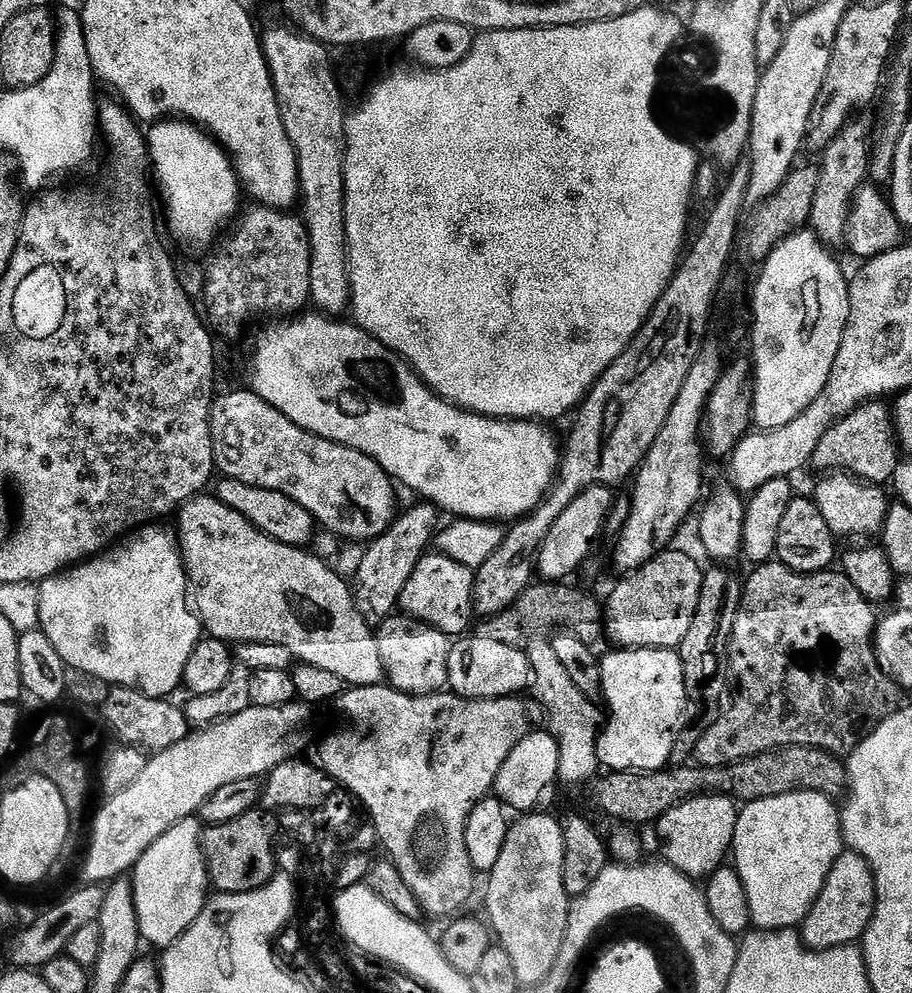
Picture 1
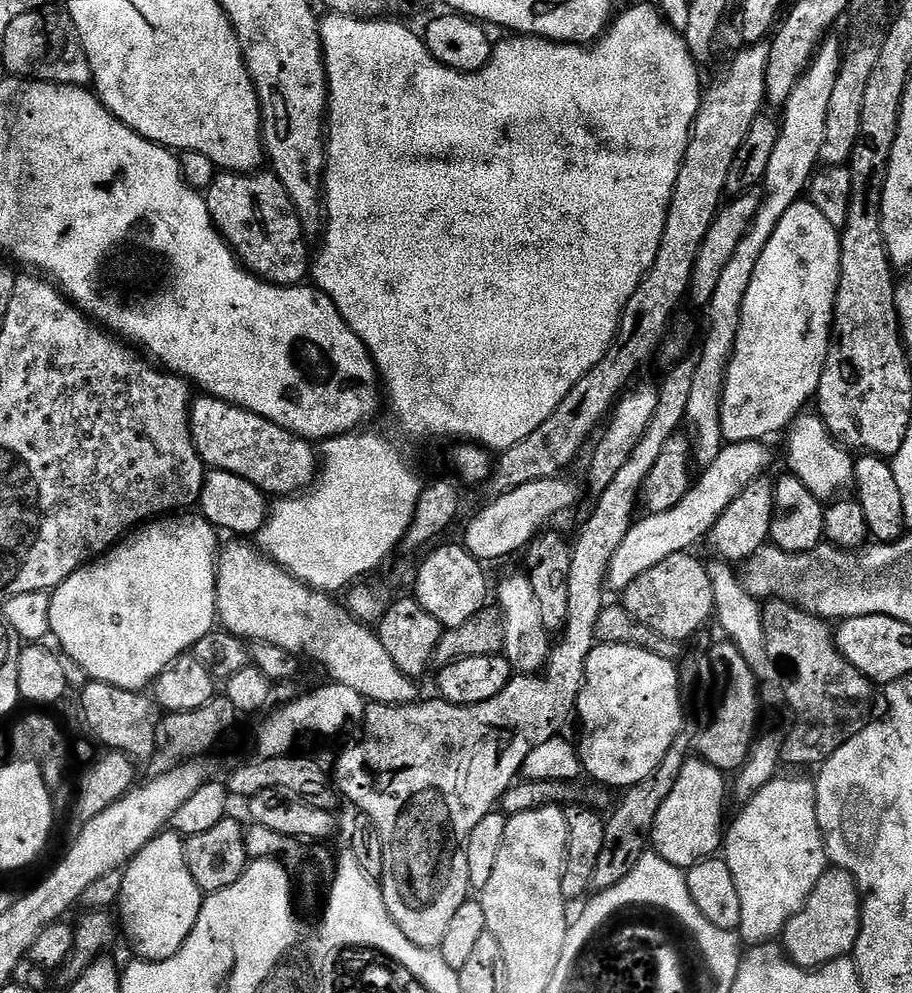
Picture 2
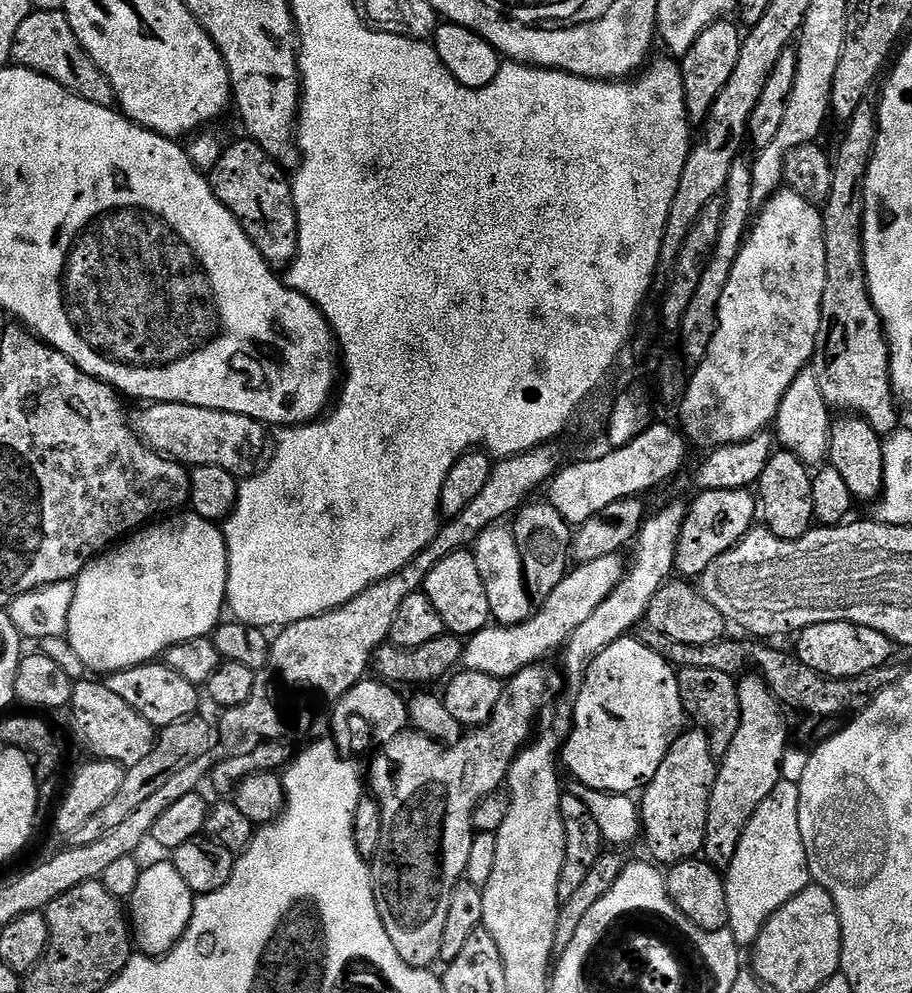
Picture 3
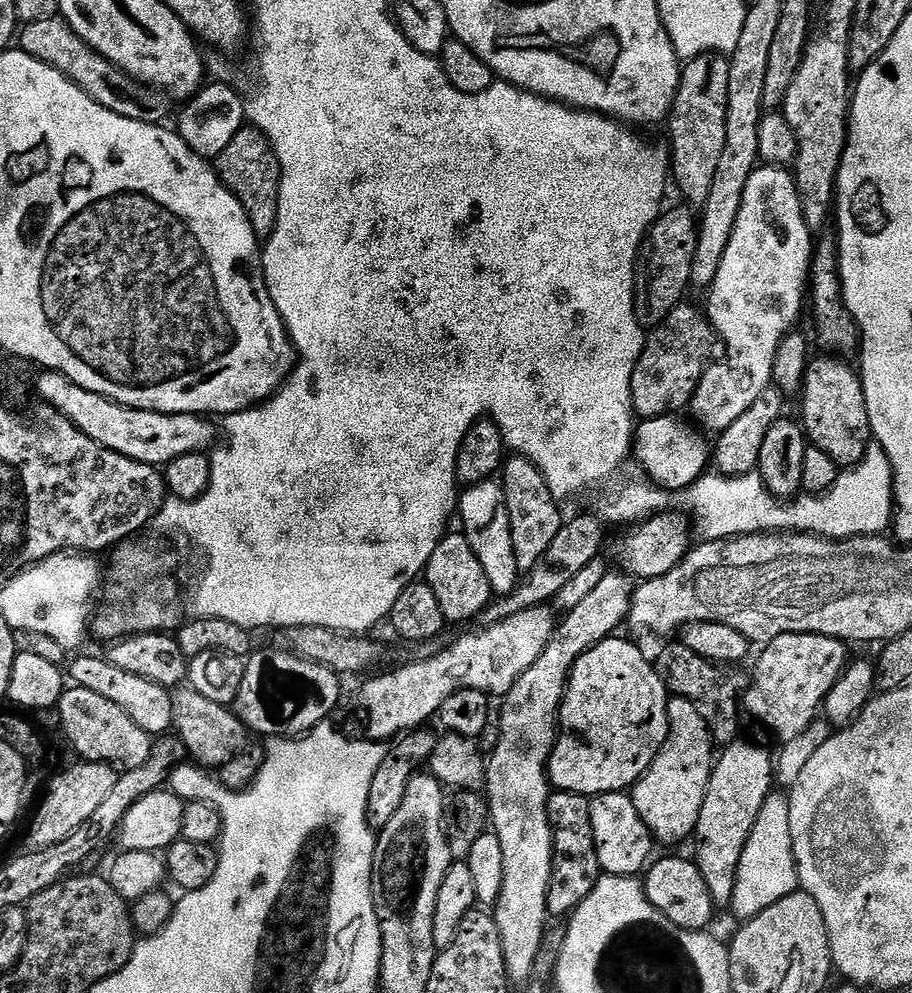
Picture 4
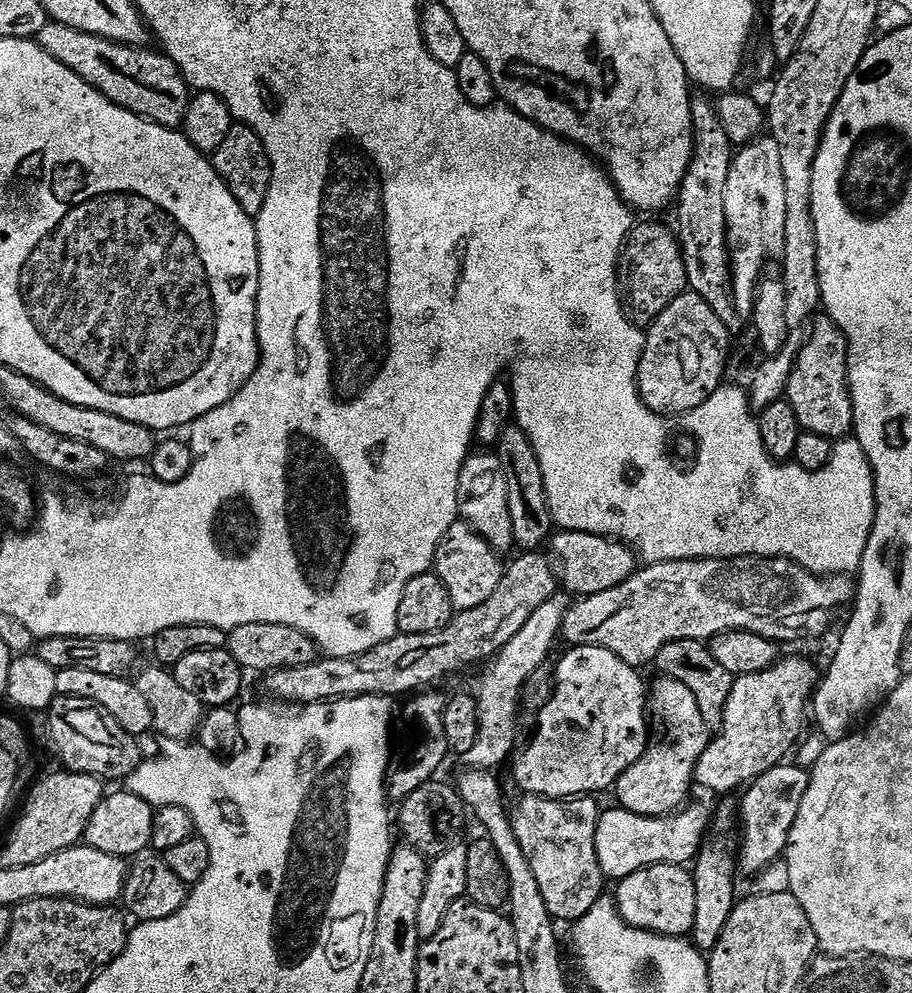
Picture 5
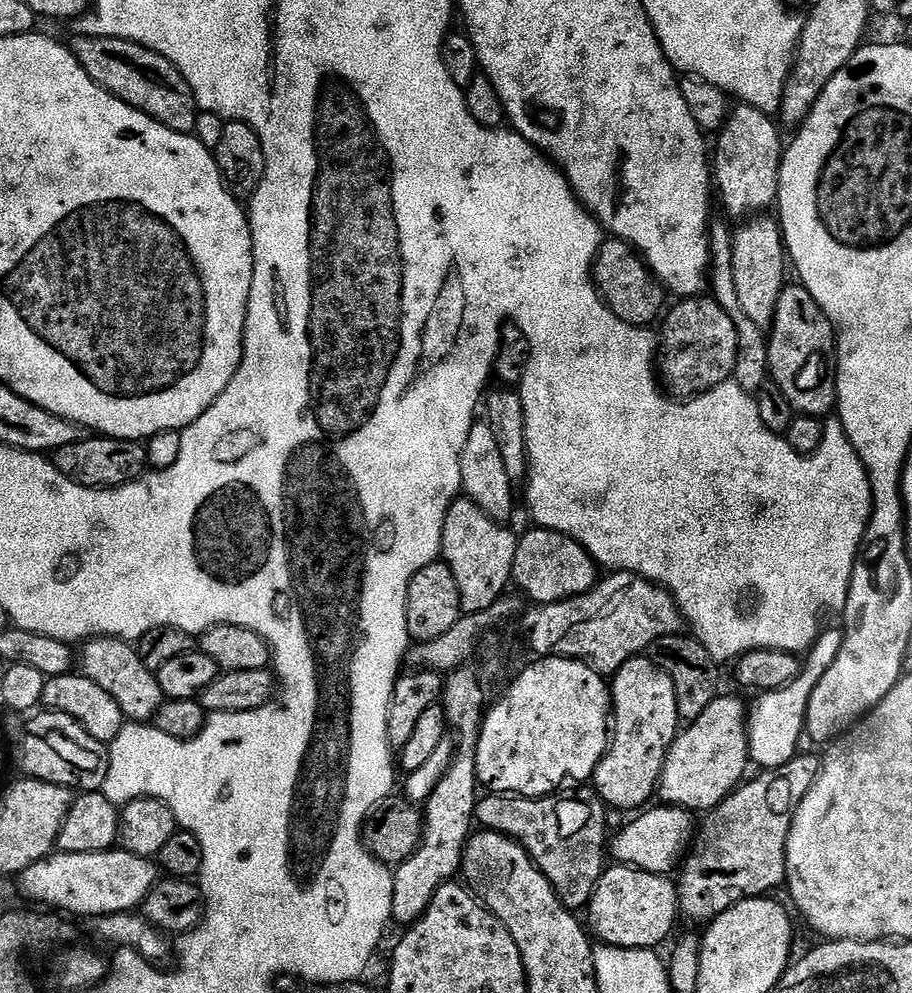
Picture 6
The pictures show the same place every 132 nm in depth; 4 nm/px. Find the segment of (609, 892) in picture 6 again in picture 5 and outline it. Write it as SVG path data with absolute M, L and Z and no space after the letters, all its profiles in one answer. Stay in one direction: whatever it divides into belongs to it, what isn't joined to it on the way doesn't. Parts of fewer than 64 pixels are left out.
M679 864L651 865L630 874L615 885L616 911L631 928L656 932L660 936L684 938L691 933L694 924L695 885L693 873L687 867Z

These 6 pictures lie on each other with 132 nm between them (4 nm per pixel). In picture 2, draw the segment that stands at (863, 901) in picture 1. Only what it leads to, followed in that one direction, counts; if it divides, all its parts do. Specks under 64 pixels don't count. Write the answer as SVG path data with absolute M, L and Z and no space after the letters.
M832 866L818 878L818 886L814 886L802 910L784 927L782 948L792 963L811 970L831 960L845 959L855 949L859 933L860 892L856 889L856 880L846 870Z

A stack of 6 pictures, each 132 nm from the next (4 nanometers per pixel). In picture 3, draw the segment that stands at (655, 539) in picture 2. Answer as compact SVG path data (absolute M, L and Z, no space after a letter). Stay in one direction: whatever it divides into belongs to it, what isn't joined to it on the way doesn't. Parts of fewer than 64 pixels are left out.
M614 553L588 563L579 563L522 623L489 624L476 632L465 643L462 652L463 665L501 680L508 680L522 669L539 663L540 659L552 650L561 649L574 630L582 626L605 598L617 588L626 571L625 559L623 561L621 558L619 553Z

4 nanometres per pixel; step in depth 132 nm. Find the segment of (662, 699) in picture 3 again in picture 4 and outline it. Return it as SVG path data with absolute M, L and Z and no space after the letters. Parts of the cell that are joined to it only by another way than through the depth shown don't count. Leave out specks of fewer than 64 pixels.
M616 639L586 650L568 675L556 744L548 757L548 783L557 792L597 798L631 789L668 741L670 693L664 680L638 645Z

